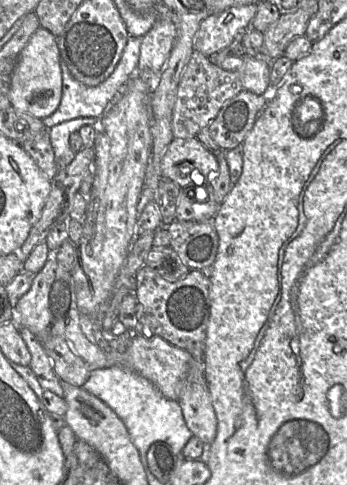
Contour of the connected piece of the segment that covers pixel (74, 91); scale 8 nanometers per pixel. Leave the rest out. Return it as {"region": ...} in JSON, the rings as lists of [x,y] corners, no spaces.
{"region":[[[129,37],[123,50],[122,56],[117,63],[113,73],[101,84],[89,87],[77,81],[70,73],[66,63],[60,58],[60,70],[62,76],[62,96],[57,110],[50,116],[43,118],[42,123],[49,130],[61,123],[78,118],[100,119],[103,114],[108,113],[122,97],[122,87],[138,72],[140,59],[141,38]]]}

